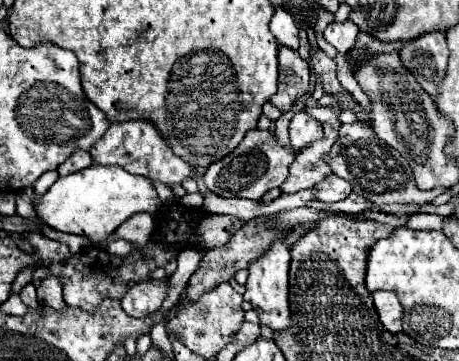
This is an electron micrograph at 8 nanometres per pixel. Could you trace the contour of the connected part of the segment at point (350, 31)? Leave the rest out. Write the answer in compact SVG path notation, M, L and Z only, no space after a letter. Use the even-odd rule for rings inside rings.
M345 20L345 22L333 22L331 26L325 28L323 32L323 38L337 48L339 54L347 54L351 50L351 46L355 44L355 36L357 36L359 28L351 22L351 20Z

